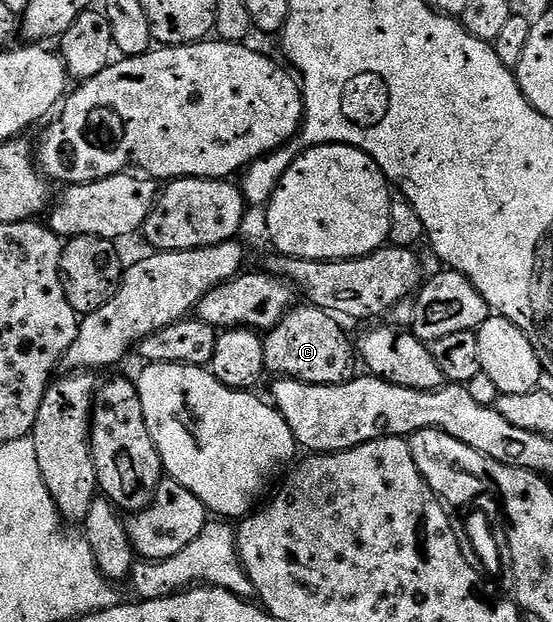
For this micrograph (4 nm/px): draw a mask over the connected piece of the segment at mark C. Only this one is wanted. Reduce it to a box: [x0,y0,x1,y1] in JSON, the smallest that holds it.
[263,306,353,384]

